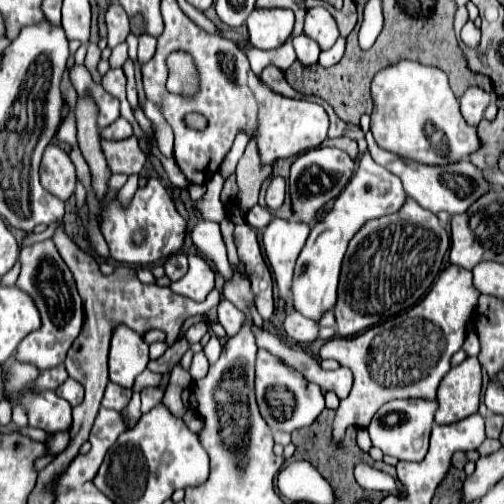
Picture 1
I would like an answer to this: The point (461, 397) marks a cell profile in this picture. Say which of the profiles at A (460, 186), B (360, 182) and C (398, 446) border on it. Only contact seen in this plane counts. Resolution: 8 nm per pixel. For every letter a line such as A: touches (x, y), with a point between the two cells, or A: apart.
A: apart
B: apart
C: touches (435, 411)

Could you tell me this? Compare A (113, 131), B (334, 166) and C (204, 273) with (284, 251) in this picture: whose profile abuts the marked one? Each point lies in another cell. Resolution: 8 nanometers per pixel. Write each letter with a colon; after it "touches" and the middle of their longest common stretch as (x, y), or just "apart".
A: apart
B: touches (302, 221)
C: apart

